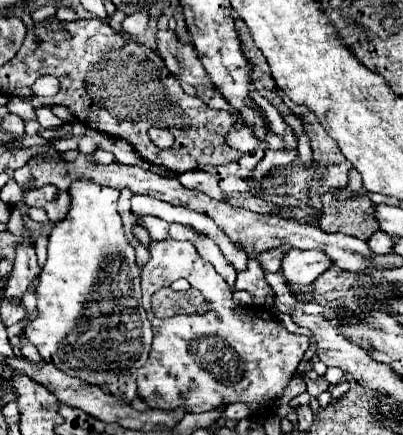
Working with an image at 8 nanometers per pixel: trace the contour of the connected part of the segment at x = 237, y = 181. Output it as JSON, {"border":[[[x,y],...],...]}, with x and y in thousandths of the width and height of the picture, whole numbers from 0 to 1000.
{"border":[[[576,402],[546,414],[541,423],[546,434],[561,446],[581,441],[620,441],[638,453],[650,451],[650,446],[638,439],[630,416],[610,418],[603,411]]]}

